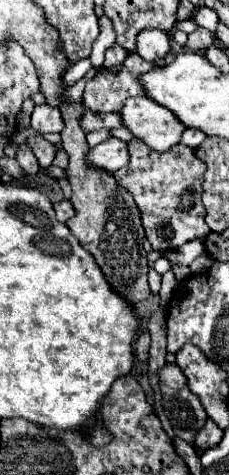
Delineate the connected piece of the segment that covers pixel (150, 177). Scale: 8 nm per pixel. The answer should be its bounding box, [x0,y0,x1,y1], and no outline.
[115,138,211,250]

